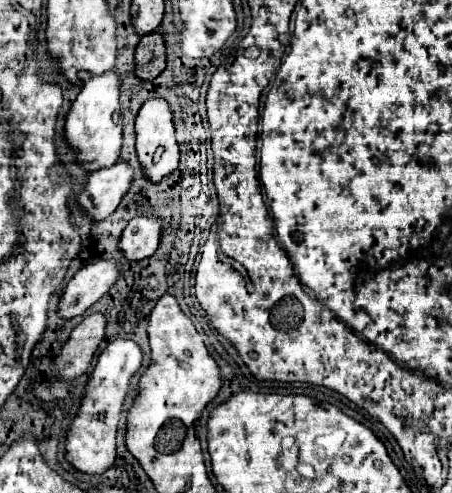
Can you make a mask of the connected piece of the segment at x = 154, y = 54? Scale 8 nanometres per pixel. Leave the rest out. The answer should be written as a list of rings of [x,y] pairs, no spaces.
[[[151,32],[141,36],[135,52],[135,70],[143,80],[153,80],[165,70],[167,46],[161,32]]]

